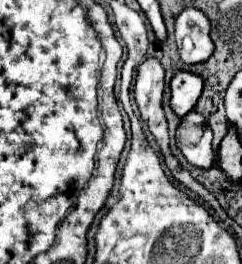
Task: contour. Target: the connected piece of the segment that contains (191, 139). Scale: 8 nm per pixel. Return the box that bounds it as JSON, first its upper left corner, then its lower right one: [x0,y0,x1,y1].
[175,112,215,170]

